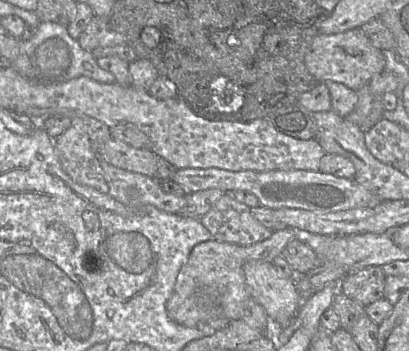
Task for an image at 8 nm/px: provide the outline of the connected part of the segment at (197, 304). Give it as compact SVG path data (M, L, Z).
M287 227L274 231L268 239L251 246L223 243L214 238L197 244L180 269L173 292L166 303L168 317L185 327L197 327L199 323L218 318L227 318L230 322L242 319L246 302L251 297L244 274L245 263L251 260L273 263L287 243L297 235L296 230Z

